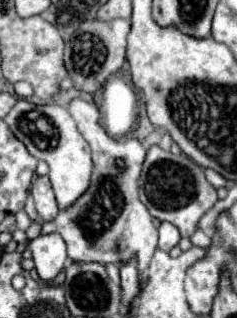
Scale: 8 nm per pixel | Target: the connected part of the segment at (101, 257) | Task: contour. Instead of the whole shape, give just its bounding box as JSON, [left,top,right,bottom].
[43,99,157,273]

